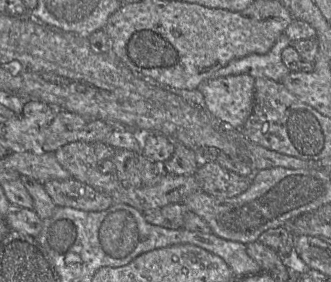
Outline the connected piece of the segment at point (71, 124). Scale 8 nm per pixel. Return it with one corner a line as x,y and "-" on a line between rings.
58,110
53,121
44,128
43,150
55,153
62,146
78,141
89,120
76,113

